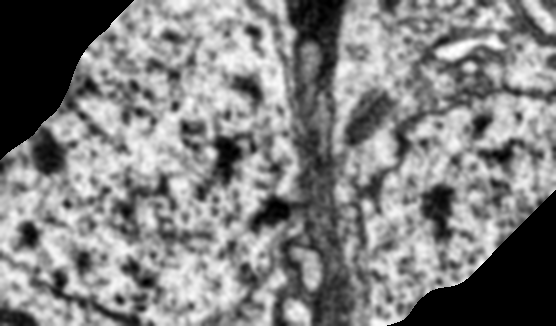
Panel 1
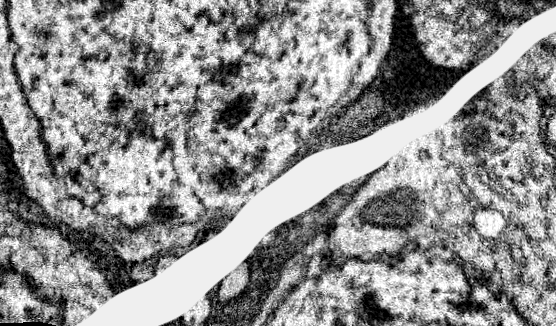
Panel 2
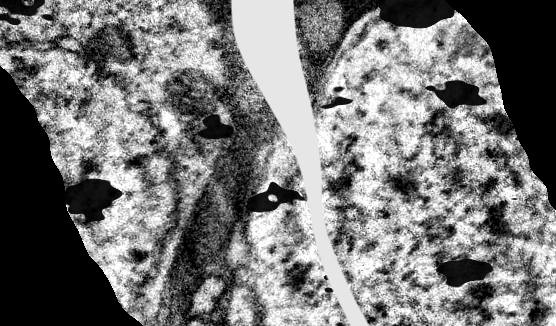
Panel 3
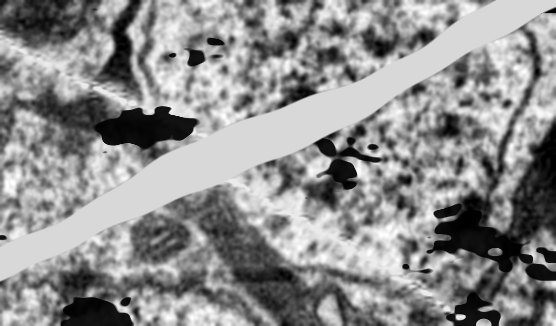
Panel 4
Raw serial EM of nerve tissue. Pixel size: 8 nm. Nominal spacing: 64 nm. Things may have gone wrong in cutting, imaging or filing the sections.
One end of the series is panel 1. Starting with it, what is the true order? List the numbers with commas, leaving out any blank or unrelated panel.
1, 2, 4, 3

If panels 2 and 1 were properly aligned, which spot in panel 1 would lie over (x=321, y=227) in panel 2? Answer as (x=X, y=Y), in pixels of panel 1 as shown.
(x=334, y=175)

